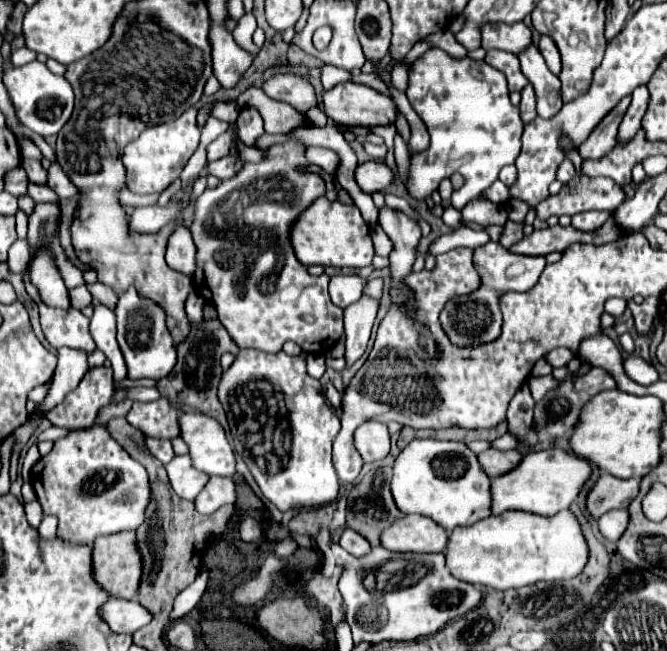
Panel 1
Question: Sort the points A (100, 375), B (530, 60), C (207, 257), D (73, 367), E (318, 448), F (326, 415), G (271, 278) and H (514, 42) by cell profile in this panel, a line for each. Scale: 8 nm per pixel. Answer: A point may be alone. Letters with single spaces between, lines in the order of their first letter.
A
B
C G
D
E F
H

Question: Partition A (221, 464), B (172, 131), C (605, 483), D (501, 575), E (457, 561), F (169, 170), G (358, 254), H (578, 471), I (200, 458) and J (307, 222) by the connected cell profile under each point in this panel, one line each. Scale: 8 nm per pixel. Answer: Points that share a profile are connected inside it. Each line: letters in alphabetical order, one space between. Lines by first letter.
A I
B F
C
D E
G J
H

